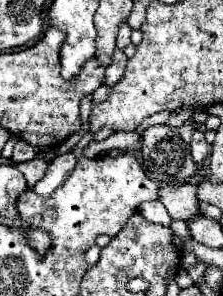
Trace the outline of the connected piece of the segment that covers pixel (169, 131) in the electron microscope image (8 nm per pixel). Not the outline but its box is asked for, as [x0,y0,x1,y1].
[141,122,197,184]

